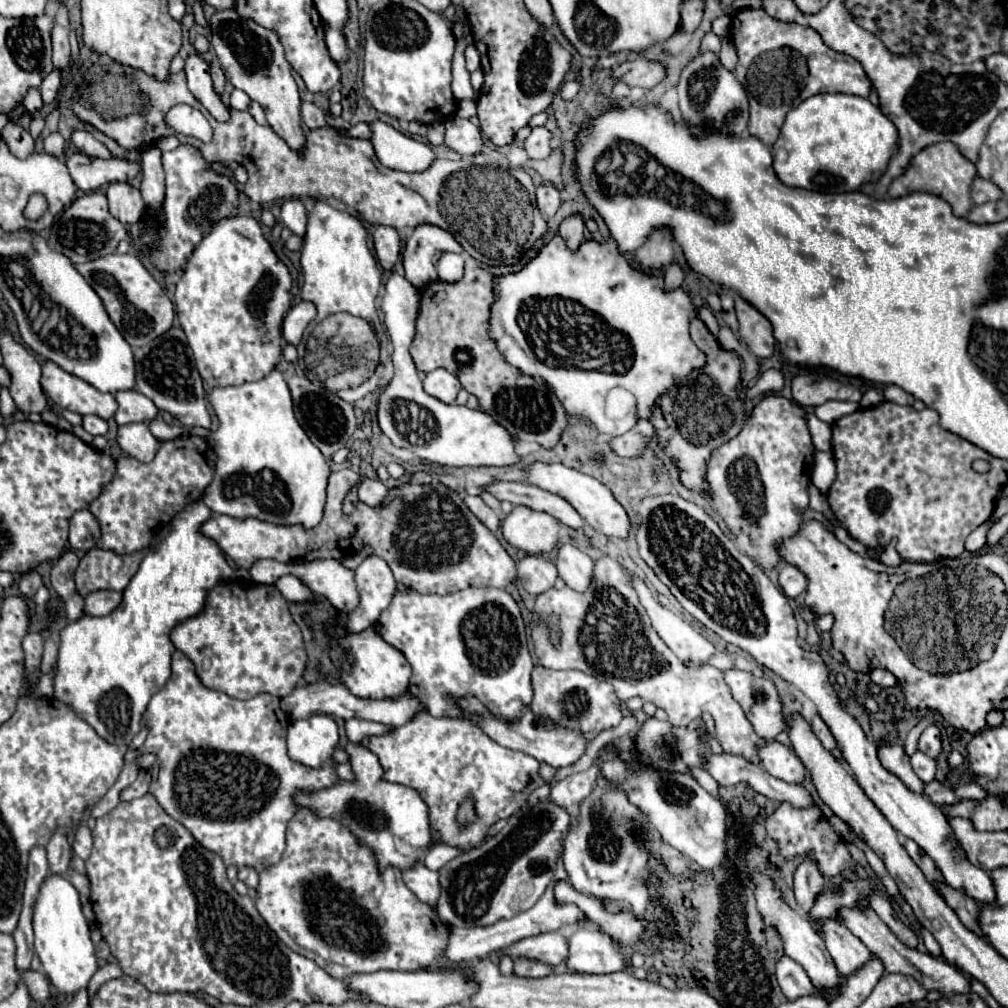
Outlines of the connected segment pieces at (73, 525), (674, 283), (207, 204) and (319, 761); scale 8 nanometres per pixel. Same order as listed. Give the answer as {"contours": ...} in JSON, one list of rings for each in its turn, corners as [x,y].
{"contours":[[[[89,509],[77,511],[69,523],[69,545],[75,551],[89,551],[97,545],[101,529]]],[[[673,263],[673,267],[667,267],[663,271],[663,277],[665,277],[665,291],[673,291],[683,283],[683,269]]],[[[179,145],[177,149],[163,153],[163,169],[167,177],[167,195],[161,215],[153,213],[155,219],[147,219],[159,233],[159,243],[149,255],[157,269],[173,273],[185,265],[193,247],[205,237],[205,231],[209,231],[217,219],[237,213],[237,189],[227,175],[213,171],[199,149],[191,145]]],[[[329,715],[293,721],[287,733],[289,757],[305,767],[319,769],[333,757],[339,743],[339,727]]]]}

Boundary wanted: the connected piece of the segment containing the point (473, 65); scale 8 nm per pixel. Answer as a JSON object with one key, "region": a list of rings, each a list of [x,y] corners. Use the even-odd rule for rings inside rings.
{"region":[[[469,43],[467,49],[465,49],[465,61],[467,61],[467,71],[469,73],[479,69],[479,55],[477,55],[477,49],[473,47],[473,43]]]}

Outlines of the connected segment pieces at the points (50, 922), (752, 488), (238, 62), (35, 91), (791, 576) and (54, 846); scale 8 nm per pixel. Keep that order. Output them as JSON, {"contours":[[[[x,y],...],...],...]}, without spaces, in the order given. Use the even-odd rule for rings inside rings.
{"contours":[[[[47,875],[41,883],[39,895],[33,905],[33,931],[35,953],[39,955],[45,975],[61,995],[73,995],[81,987],[87,987],[89,979],[97,971],[97,957],[89,937],[87,921],[81,913],[79,893],[63,875]]],[[[781,395],[765,397],[753,409],[743,431],[711,455],[711,461],[707,465],[707,481],[713,489],[713,507],[719,511],[731,533],[735,533],[735,543],[739,545],[739,549],[745,555],[753,557],[761,567],[771,569],[781,561],[777,555],[777,543],[783,537],[793,535],[793,531],[797,531],[797,527],[801,525],[801,515],[809,505],[807,485],[811,481],[813,455],[815,447],[803,419],[803,409]]],[[[219,9],[211,17],[211,45],[229,81],[263,107],[269,125],[277,135],[281,135],[293,149],[301,151],[305,145],[305,129],[299,115],[301,97],[279,35],[273,29],[261,27],[253,19],[243,19],[235,9]]],[[[31,87],[23,99],[23,105],[27,109],[29,115],[37,113],[41,107],[43,107],[43,99],[41,99],[41,89],[39,87]]],[[[785,563],[779,567],[779,585],[787,597],[797,597],[805,591],[805,575],[797,571],[797,567]]],[[[53,833],[49,843],[47,843],[47,857],[49,857],[49,867],[51,873],[65,873],[71,861],[71,845],[67,835],[63,833]]]]}

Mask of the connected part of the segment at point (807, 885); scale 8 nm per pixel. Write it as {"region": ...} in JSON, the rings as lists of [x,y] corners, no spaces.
{"region":[[[801,861],[801,865],[797,867],[797,873],[795,873],[795,899],[805,913],[809,913],[809,909],[815,905],[817,897],[827,889],[825,885],[827,883],[825,883],[823,875],[817,871],[817,865],[809,863],[809,861]]]}

